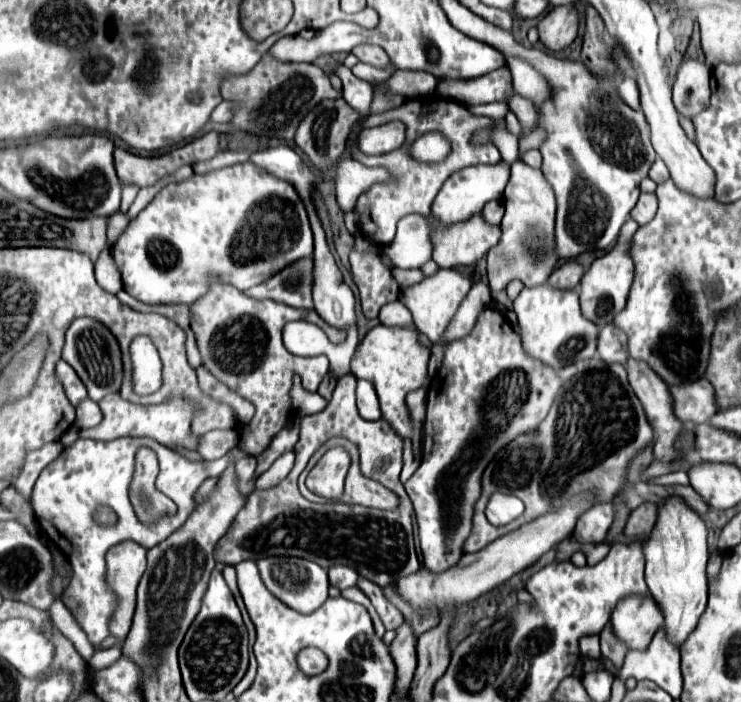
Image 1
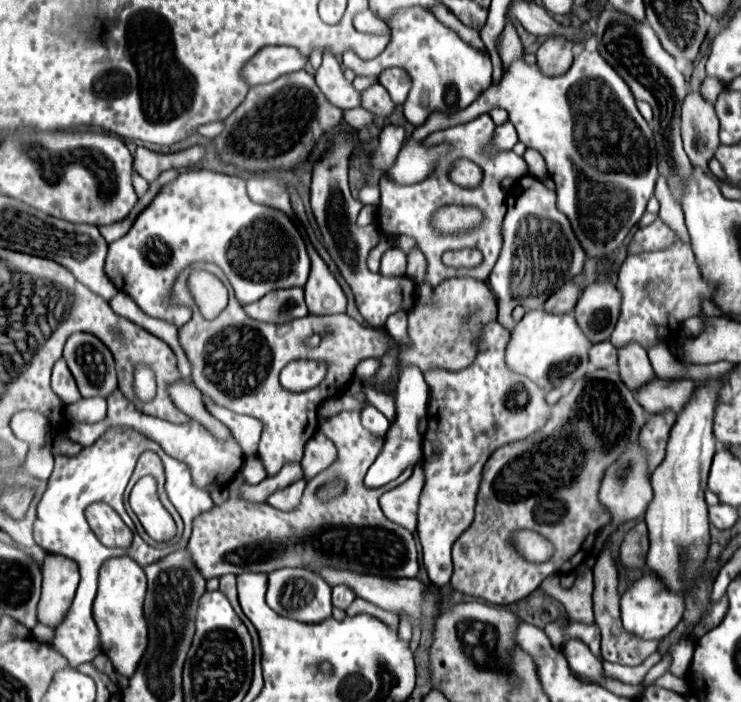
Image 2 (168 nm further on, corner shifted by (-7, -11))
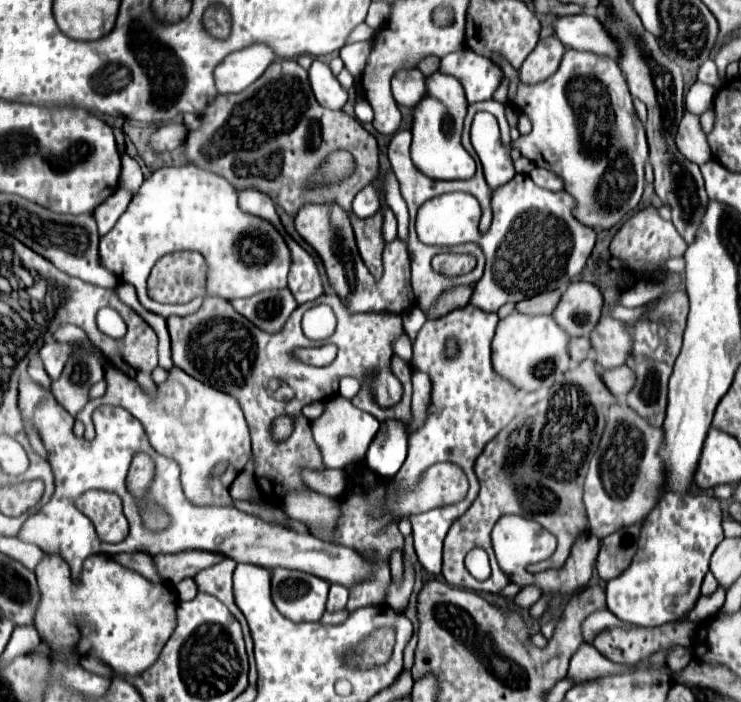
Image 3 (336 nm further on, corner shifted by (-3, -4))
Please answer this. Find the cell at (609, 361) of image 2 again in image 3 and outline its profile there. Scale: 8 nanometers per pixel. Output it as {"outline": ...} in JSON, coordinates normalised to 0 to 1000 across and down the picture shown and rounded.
{"outline":[[[769,481],[767,501],[772,516],[785,516],[796,504],[796,484],[794,481]]]}

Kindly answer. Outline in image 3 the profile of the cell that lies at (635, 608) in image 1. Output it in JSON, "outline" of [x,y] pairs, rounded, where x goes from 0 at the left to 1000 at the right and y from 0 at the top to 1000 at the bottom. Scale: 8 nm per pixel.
{"outline":[[[934,698],[928,707],[912,707],[912,701],[896,707],[864,752],[864,781],[853,803],[818,832],[821,869],[858,892],[893,892],[931,872],[945,852],[958,792],[977,769],[972,744],[972,715],[953,698]]]}

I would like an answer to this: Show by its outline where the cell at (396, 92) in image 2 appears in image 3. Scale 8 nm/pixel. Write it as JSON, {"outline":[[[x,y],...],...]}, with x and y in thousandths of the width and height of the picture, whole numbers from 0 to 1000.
{"outline":[[[540,100],[529,111],[529,134],[540,151],[559,154],[575,131],[575,108],[567,100]]]}

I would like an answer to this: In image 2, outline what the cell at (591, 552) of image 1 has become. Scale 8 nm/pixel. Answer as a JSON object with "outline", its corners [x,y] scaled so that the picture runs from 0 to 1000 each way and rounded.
{"outline":[[[788,811],[788,816],[783,816],[777,822],[772,839],[761,839],[756,833],[753,819],[740,819],[740,825],[734,825],[734,830],[731,830],[731,839],[761,862],[761,868],[764,868],[764,873],[769,873],[772,885],[791,887],[791,890],[802,887],[802,873],[799,873],[802,819],[799,819],[799,813]]]}

